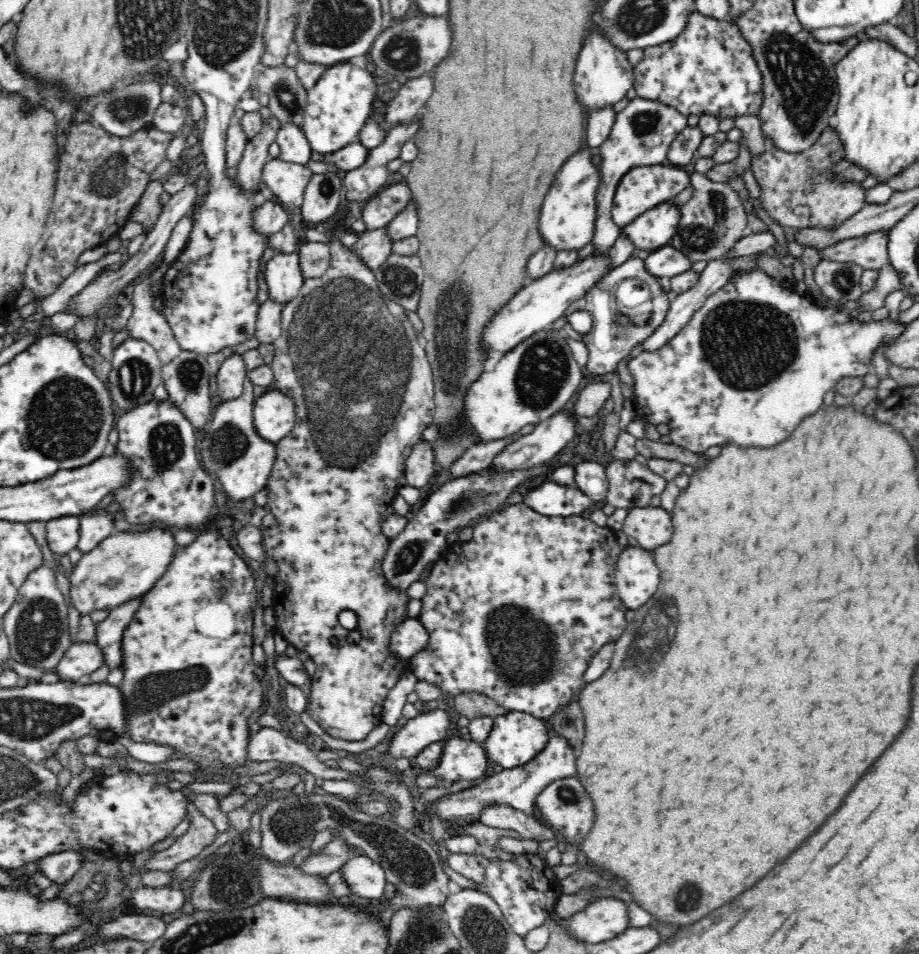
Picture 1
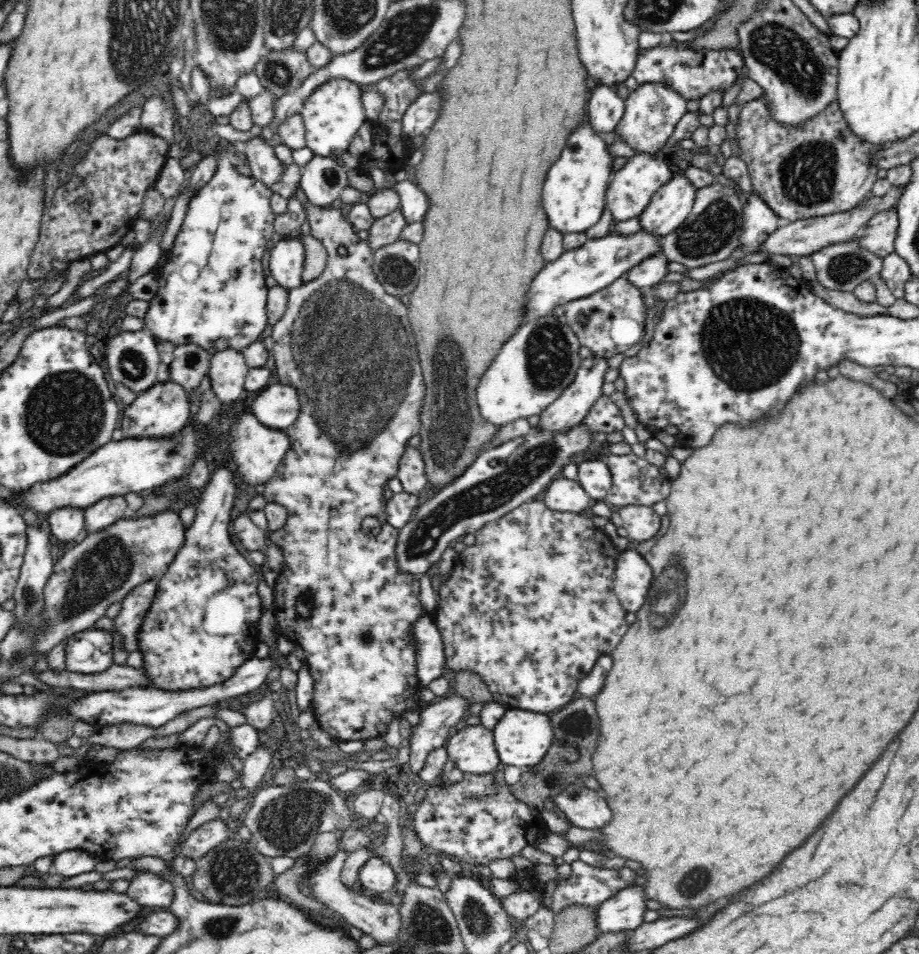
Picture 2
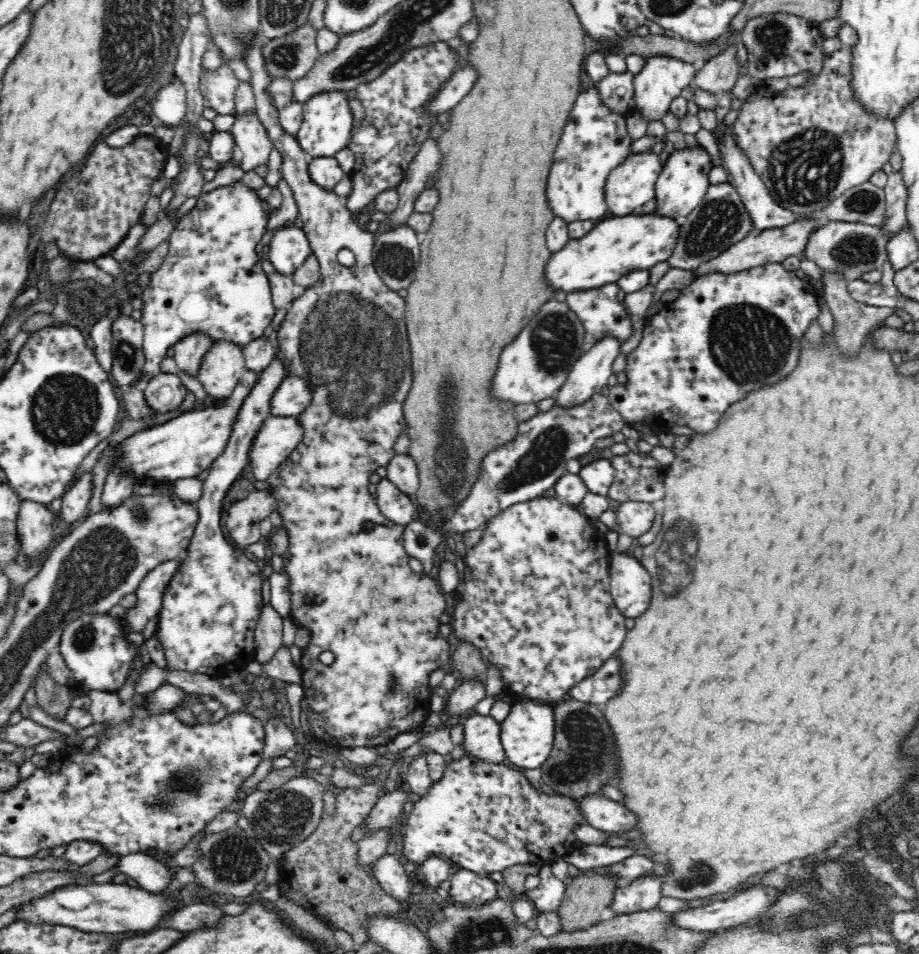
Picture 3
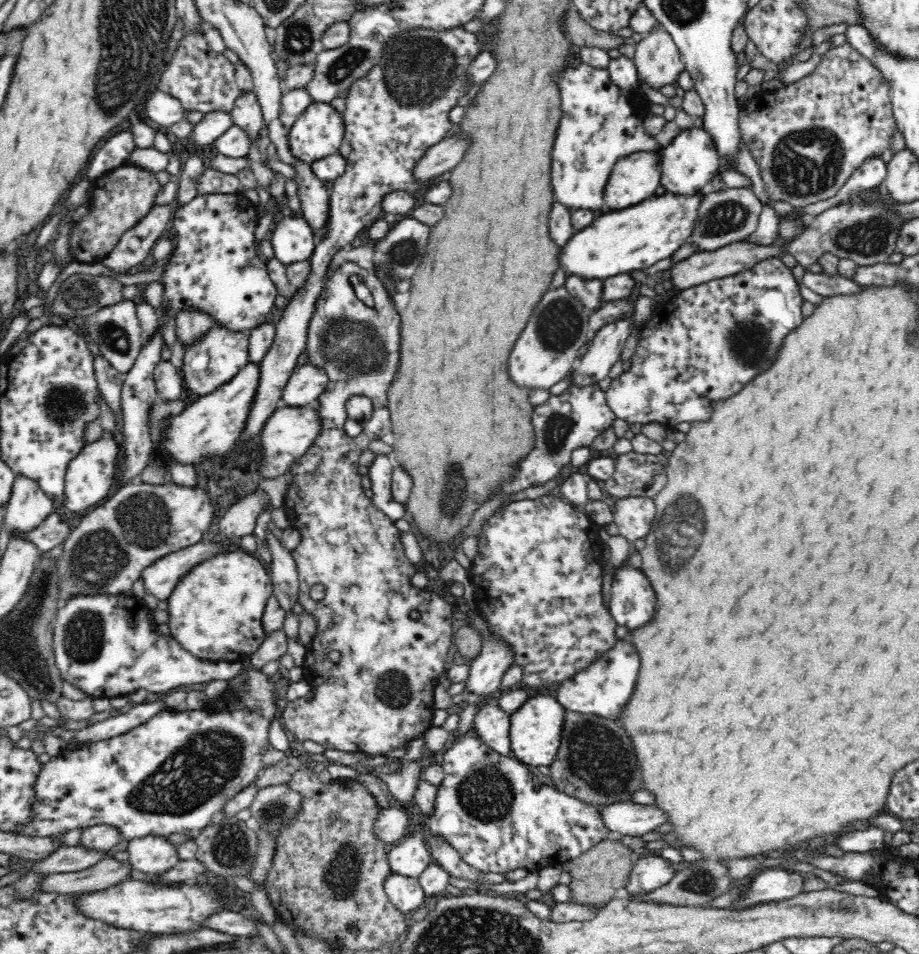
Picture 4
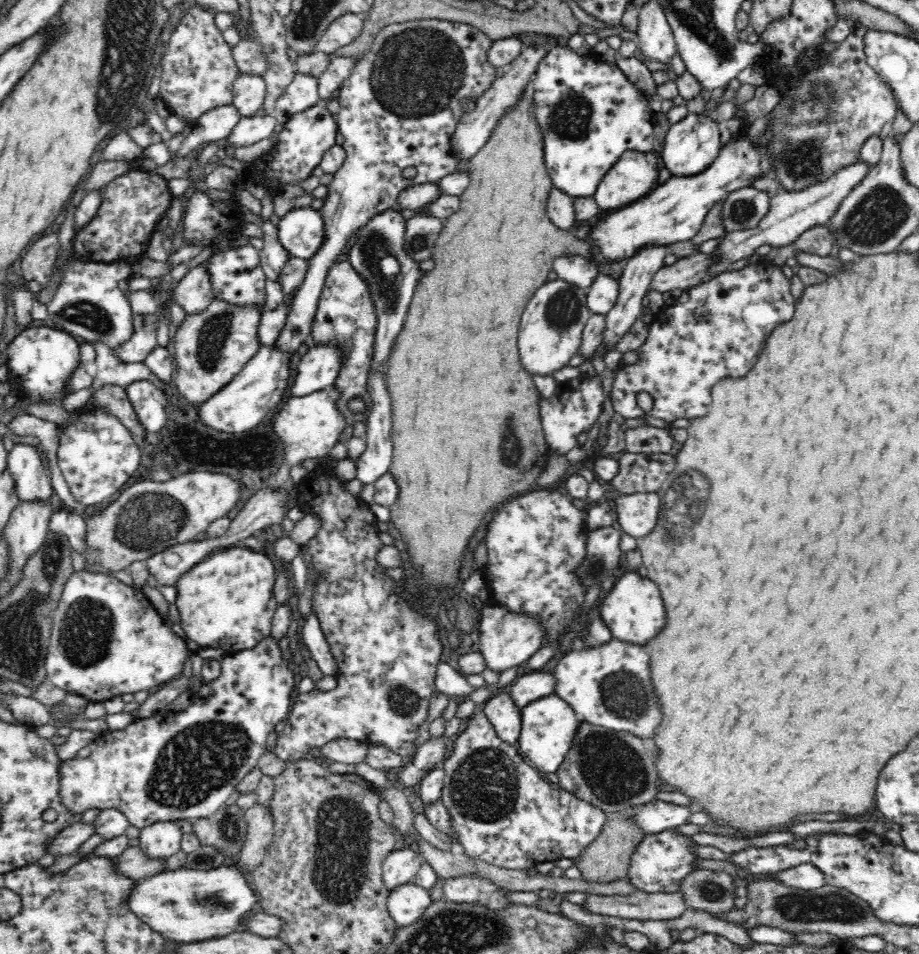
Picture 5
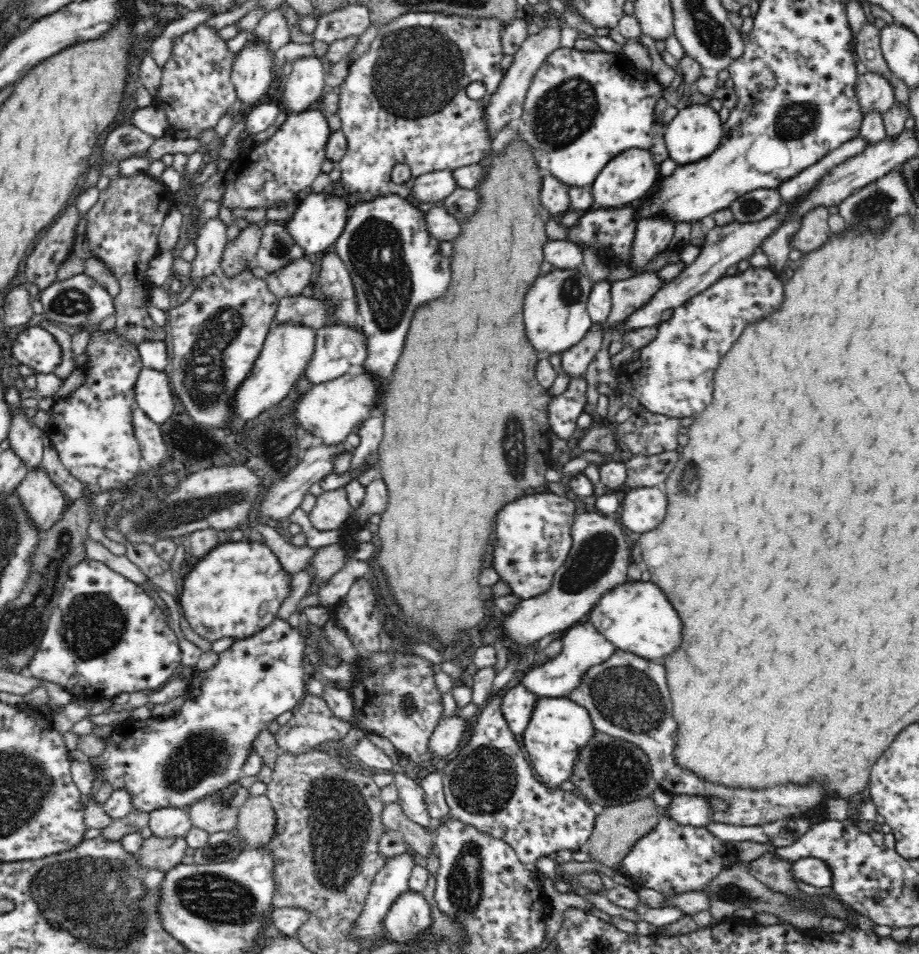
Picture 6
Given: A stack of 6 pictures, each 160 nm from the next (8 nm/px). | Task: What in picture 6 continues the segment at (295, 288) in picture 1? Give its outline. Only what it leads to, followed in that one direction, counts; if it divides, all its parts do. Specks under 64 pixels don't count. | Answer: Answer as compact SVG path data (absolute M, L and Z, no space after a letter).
M323 193L303 194L297 204L297 208L285 224L288 233L296 244L302 247L305 256L326 251L332 246L336 239L342 234L346 222L348 222L348 203L344 198L336 199Z

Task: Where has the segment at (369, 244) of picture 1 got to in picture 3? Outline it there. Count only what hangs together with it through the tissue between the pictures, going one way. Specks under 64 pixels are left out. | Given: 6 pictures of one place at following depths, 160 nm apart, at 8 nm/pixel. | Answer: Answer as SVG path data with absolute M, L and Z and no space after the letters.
M426 139L422 143L407 168L406 177L396 189L399 195L398 207L388 213L380 231L390 231L407 224L408 217L413 213L416 198L425 190L426 182L436 174L440 166L440 156L436 141Z

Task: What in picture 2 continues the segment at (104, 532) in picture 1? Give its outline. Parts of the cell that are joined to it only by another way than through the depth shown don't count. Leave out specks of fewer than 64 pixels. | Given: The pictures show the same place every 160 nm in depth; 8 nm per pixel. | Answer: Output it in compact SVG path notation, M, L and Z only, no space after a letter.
M123 496L106 497L84 508L84 528L87 536L102 532L128 516L128 503Z

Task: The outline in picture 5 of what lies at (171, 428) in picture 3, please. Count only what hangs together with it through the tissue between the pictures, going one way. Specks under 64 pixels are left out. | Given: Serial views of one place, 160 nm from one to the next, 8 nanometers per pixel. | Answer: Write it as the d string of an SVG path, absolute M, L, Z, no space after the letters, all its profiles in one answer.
M273 345L261 346L226 386L222 386L216 394L195 408L200 424L230 434L238 434L258 426L262 418L266 418L274 410L280 396L288 388L290 357L290 353L282 353Z

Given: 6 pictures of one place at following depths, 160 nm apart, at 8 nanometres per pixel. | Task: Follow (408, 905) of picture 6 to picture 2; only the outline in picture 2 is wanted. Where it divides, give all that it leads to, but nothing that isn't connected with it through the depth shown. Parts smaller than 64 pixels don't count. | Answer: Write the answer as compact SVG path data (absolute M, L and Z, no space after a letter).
M372 856L358 870L357 885L366 891L368 896L380 898L393 892L396 876L386 859Z

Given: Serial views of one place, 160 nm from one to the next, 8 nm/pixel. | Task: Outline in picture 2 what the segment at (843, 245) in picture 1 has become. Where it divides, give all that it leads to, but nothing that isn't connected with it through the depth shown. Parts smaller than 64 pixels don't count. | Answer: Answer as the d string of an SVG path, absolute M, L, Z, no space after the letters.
M890 209L873 216L860 236L856 239L858 247L883 260L894 251L894 238L898 228L897 209Z

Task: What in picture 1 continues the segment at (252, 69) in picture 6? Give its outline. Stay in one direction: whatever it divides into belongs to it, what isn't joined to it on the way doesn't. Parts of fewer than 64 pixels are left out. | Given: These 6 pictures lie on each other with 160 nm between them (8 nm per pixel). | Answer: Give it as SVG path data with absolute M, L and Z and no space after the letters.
M270 158L262 171L262 186L268 194L278 197L282 204L301 207L313 174L308 165Z

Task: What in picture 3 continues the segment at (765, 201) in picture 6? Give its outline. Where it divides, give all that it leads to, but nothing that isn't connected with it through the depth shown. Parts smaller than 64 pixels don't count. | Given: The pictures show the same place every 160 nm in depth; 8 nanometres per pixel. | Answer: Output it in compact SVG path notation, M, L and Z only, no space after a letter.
M712 184L702 203L696 207L687 217L682 217L677 221L680 228L678 228L678 240L676 246L668 258L668 264L671 268L682 268L682 270L696 270L702 263L711 261L713 258L720 256L729 246L740 242L743 238L749 235L753 230L750 215L746 211L746 207L742 203L738 192L729 184Z

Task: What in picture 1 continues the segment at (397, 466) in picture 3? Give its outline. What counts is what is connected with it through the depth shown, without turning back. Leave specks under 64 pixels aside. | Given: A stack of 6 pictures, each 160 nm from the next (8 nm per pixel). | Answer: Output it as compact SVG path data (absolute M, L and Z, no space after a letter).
M422 439L417 442L406 457L404 474L407 484L422 488L430 482L434 474L435 454L432 443Z

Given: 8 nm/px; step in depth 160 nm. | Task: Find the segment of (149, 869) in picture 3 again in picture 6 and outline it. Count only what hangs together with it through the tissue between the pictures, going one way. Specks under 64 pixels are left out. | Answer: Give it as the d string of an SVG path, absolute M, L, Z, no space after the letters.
M162 808L149 814L148 827L158 839L177 839L186 836L193 827L189 814L180 808Z

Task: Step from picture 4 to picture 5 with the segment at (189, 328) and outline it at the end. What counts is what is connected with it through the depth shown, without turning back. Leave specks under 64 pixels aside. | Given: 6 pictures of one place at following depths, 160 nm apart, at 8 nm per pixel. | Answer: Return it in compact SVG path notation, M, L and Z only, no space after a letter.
M202 265L188 271L170 290L174 304L180 306L186 316L204 312L214 300L210 275Z

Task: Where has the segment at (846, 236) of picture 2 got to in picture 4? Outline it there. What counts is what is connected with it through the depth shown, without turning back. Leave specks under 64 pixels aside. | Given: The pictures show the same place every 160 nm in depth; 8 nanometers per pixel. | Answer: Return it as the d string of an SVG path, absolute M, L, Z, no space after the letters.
M776 234L773 242L770 244L760 244L756 241L742 240L738 241L715 251L695 252L684 260L674 265L670 271L670 280L673 282L674 290L684 290L692 286L698 286L710 280L724 278L725 276L734 276L739 272L751 269L755 264L766 259L774 257L781 258L789 249L792 240L785 240L781 234Z

